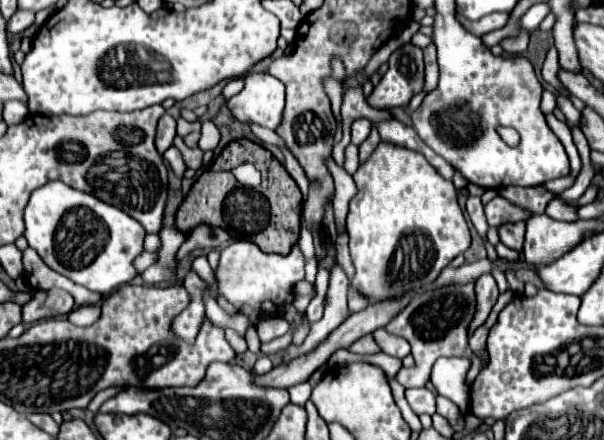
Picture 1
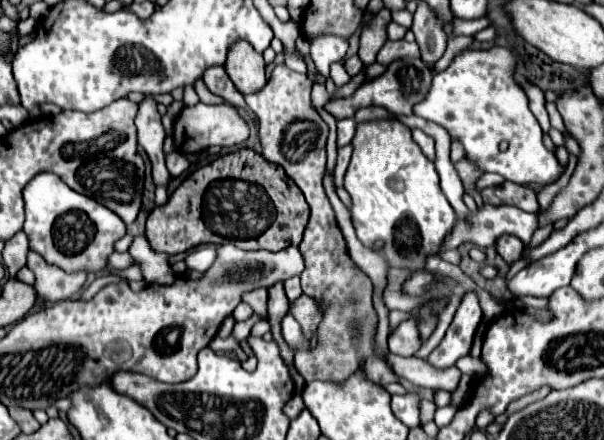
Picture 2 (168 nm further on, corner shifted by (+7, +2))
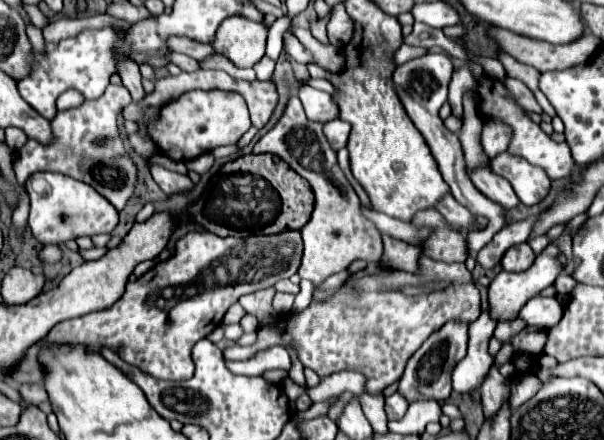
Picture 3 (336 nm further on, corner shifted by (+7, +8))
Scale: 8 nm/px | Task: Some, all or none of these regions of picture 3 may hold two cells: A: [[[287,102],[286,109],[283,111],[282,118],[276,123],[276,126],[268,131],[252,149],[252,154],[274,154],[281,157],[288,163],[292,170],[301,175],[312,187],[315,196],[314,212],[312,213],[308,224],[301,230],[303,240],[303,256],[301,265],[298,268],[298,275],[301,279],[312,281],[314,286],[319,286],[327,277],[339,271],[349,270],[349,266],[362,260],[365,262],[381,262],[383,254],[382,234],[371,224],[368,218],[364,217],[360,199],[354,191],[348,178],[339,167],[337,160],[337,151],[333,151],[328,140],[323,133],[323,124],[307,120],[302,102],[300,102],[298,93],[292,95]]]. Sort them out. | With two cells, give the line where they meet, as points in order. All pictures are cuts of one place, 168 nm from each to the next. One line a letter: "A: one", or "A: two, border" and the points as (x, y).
A: one

